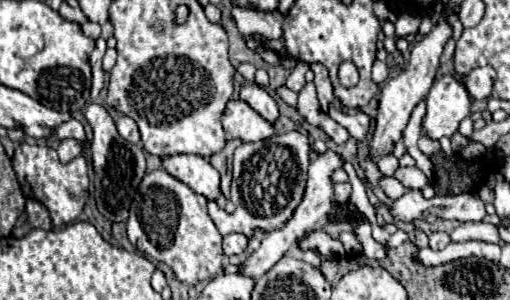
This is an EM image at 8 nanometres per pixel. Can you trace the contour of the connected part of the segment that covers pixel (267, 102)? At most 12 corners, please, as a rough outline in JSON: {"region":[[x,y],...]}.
{"region":[[257,84],[241,88],[245,100],[269,124],[279,110],[269,92]]}

